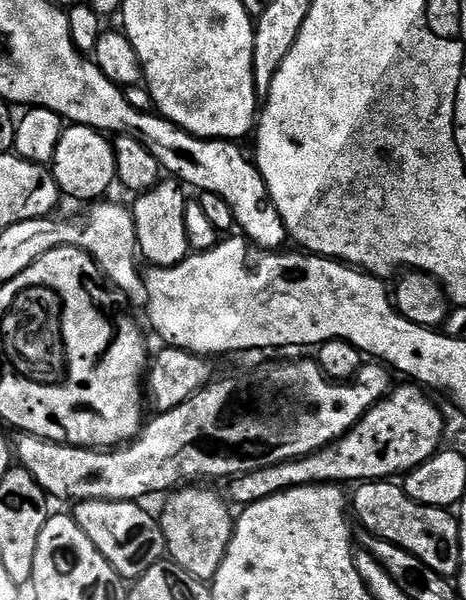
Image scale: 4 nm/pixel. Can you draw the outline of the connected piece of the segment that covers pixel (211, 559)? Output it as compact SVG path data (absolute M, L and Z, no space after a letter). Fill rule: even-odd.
M183 485L178 489L172 490L166 496L167 504L163 507L163 515L158 516L158 521L163 527L163 536L167 542L167 555L170 562L176 563L185 573L189 573L195 579L204 581L214 580L217 569L221 569L221 561L227 552L227 546L231 540L233 530L233 511L229 506L228 500L222 494L219 495L207 485Z

